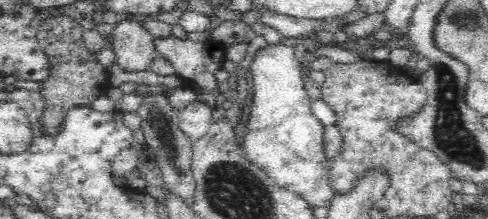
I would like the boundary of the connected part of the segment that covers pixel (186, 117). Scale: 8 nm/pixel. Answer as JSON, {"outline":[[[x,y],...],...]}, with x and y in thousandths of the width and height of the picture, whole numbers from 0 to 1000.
{"outline":[[[408,457],[369,498],[363,539],[371,603],[391,644],[400,644],[424,612],[436,553],[443,548],[434,498]]]}

